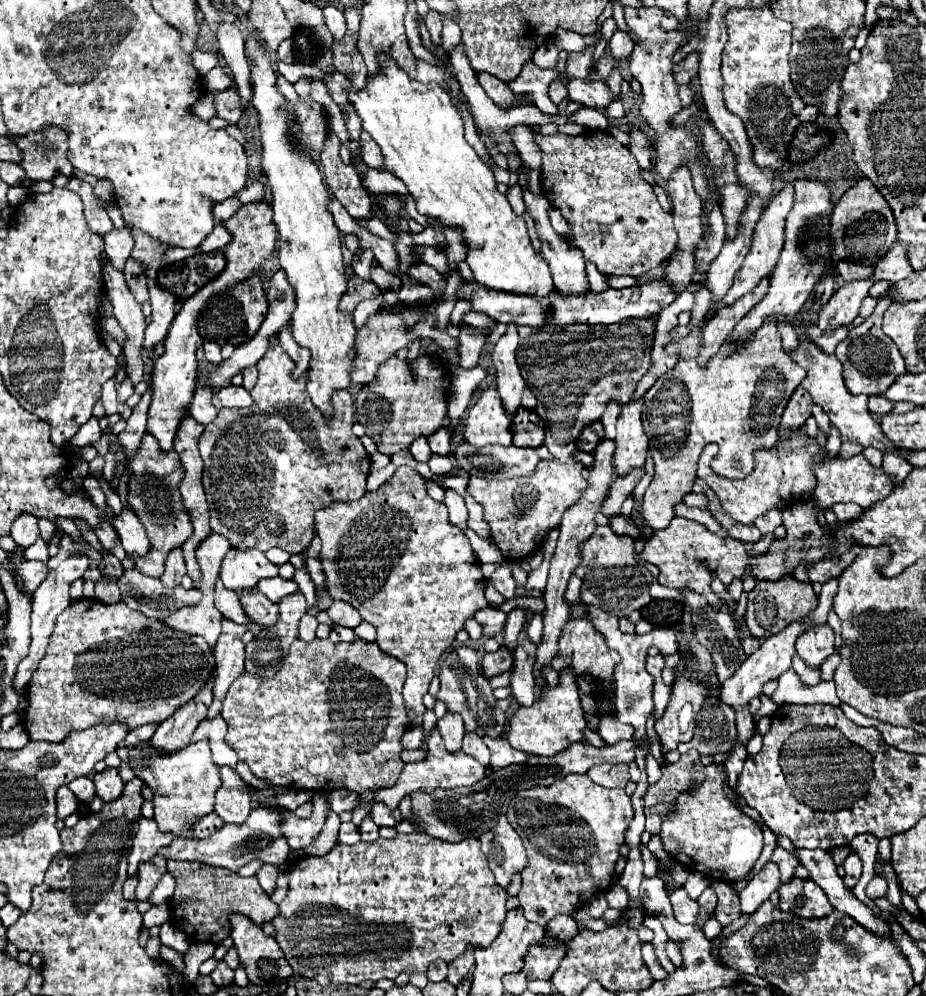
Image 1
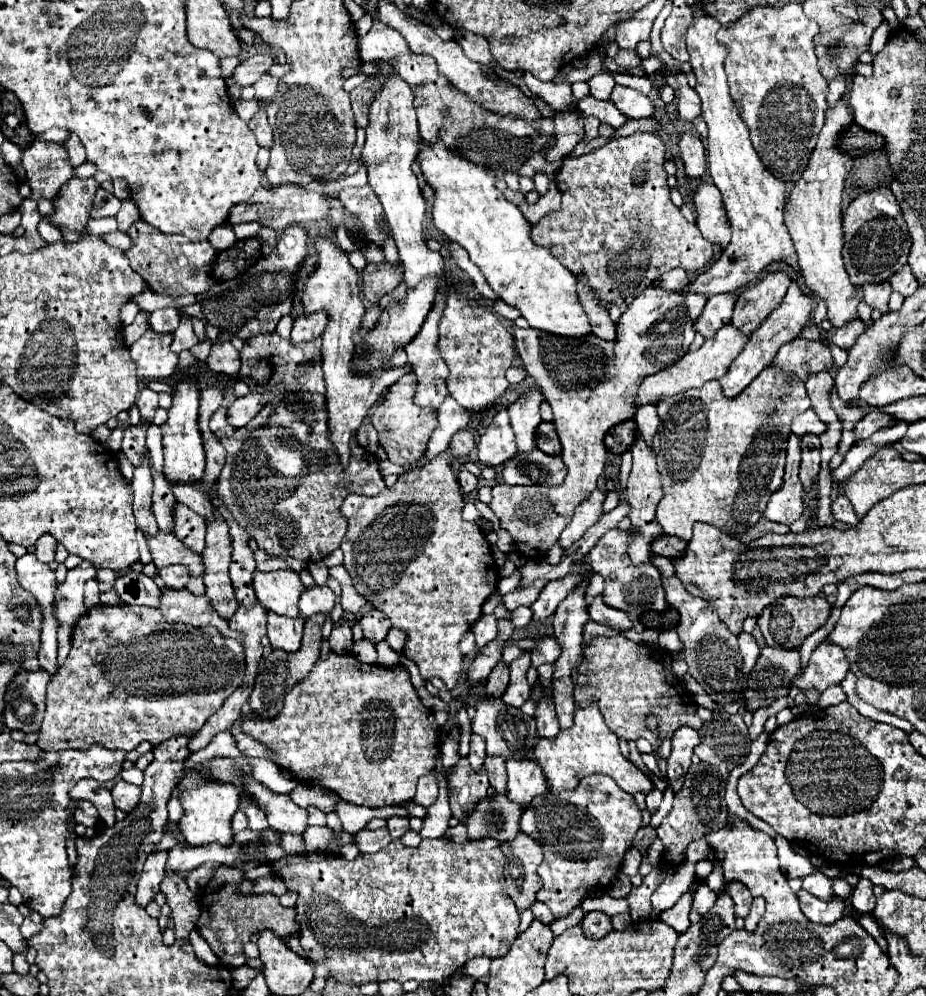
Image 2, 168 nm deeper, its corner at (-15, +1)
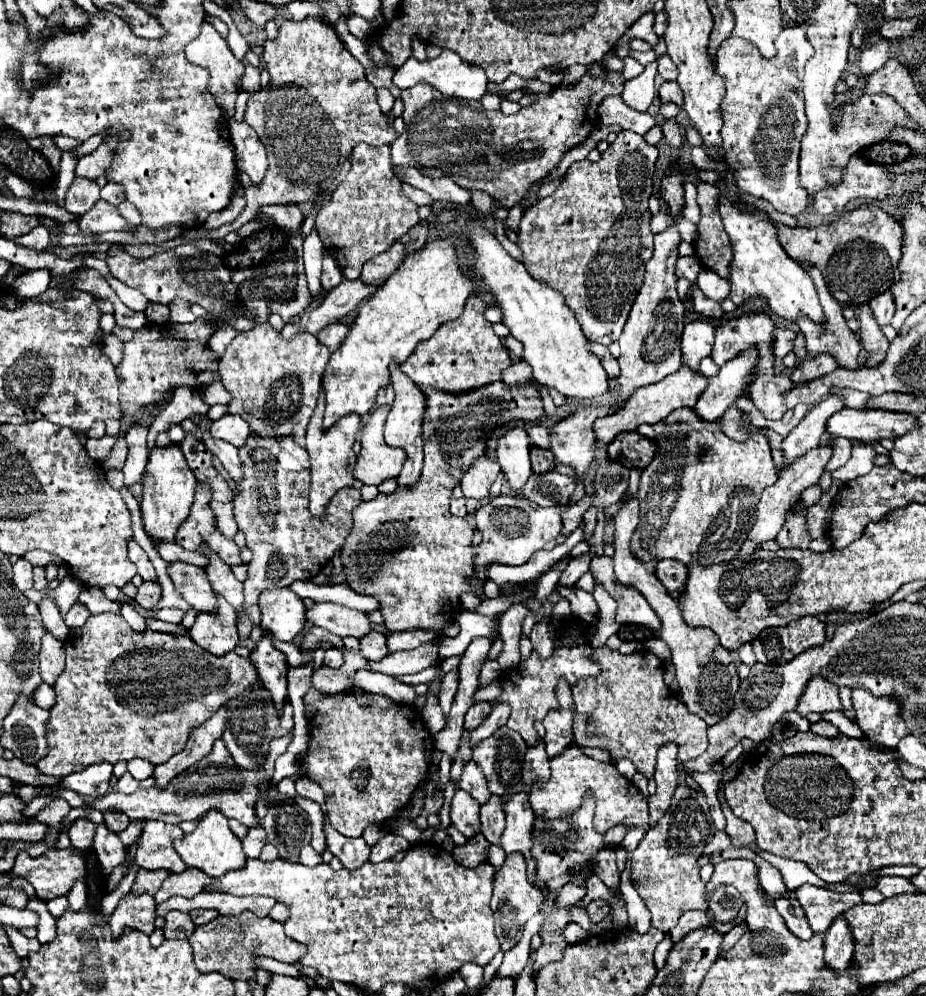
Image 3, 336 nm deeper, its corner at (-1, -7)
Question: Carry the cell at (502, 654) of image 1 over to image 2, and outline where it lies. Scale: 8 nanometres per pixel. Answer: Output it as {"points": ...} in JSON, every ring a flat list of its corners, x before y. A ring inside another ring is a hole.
{"points":[[499,663,499,665,491,671,491,675,489,675,489,679,487,679,485,693,491,695,491,697,501,697,501,695,505,693,507,683,509,683,509,667,503,665,503,663]]}

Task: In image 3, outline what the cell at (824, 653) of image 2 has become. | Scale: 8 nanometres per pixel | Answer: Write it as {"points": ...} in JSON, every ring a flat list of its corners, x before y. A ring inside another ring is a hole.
{"points":[[815,675,807,681,803,695,797,701,797,711,807,717,807,713,823,713,823,711,841,711,839,703,839,687,821,675]]}

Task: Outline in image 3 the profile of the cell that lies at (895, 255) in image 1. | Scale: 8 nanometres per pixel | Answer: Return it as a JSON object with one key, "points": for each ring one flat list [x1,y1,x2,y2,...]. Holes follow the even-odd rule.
{"points":[[885,291,885,293,877,295,877,297,873,297,869,301,869,307,873,309,873,315,875,315,875,319,877,319,879,325,889,323,891,317,893,317,893,313,895,313,895,301,893,301,891,291]]}

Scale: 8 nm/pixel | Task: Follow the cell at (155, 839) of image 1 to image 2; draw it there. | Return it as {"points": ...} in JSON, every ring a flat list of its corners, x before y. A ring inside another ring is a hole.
{"points":[[167,851,151,853,147,857,141,877,139,877,137,895,135,895,135,903,139,903,141,907,147,907,159,893,159,885,165,877,165,861,167,861]]}

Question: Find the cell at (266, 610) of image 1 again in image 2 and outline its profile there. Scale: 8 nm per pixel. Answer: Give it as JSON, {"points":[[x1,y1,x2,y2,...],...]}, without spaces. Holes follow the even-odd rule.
{"points":[[267,613,267,637,273,649,283,649,287,653,297,651,303,635,305,619,301,617,279,617,275,613]]}

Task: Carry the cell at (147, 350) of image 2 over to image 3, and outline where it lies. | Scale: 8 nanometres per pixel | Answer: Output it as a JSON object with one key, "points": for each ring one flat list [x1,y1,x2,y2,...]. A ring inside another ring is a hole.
{"points":[[161,325,143,327,135,333,131,341,125,343,123,361,117,365,117,375,121,377,121,409,125,415,135,417,143,407,155,405,165,399,167,391,189,385,193,389,203,389,205,385,219,379,217,375,217,355,209,345,201,345,197,341,183,341,169,335,169,331]]}

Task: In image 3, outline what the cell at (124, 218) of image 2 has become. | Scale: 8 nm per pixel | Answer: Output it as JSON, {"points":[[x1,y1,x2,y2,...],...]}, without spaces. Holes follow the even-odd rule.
{"points":[[129,201,119,203,119,205,117,205,117,211,119,211,119,215,121,215,125,221,129,221,131,225,139,225,139,215,137,215,137,209,135,209]]}

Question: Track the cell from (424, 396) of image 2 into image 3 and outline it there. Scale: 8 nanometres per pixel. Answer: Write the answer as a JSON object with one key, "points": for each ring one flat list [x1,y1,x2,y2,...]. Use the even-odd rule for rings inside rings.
{"points":[[397,363,389,365,391,371,391,381,395,387,395,401,391,405,387,423,385,423,385,441,389,445,401,445,407,451,407,461,403,465,403,471,399,473,399,485,409,485,415,483,419,479,421,473,421,465,423,465,423,435,421,435,421,427,423,427,423,415,427,409,427,399,425,393,407,377,401,373]]}

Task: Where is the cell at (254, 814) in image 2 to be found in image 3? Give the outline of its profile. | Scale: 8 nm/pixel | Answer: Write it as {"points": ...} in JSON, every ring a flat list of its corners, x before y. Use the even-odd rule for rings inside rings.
{"points":[[263,827,249,829,247,837,241,843,243,843,243,851,247,857,259,857,261,847,265,845,265,829]]}

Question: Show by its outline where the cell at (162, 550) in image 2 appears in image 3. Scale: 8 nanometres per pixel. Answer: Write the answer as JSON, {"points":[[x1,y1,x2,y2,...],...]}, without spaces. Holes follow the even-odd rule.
{"points":[[169,563,167,573,175,585,175,589,183,595,183,599,197,611,213,609,213,589,201,567,189,563]]}

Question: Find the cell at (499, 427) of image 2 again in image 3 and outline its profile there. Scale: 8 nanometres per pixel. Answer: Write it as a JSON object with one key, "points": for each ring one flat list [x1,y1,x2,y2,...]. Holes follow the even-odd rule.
{"points":[[489,451,481,457,477,457,467,473,461,479,463,497,473,497,477,501,483,501,489,497,489,485,495,481,495,477,501,473,501,467,497,463,497,457,493,457]]}

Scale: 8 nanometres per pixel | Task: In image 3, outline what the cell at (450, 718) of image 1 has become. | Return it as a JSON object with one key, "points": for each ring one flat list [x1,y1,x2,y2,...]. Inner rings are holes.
{"points":[[467,761,463,765,463,775,461,775,461,781,459,781,459,787,463,791,469,791,479,803,487,803,489,799,489,789,487,789,487,781,485,781,485,775,483,771,479,769,479,765,475,761]]}

